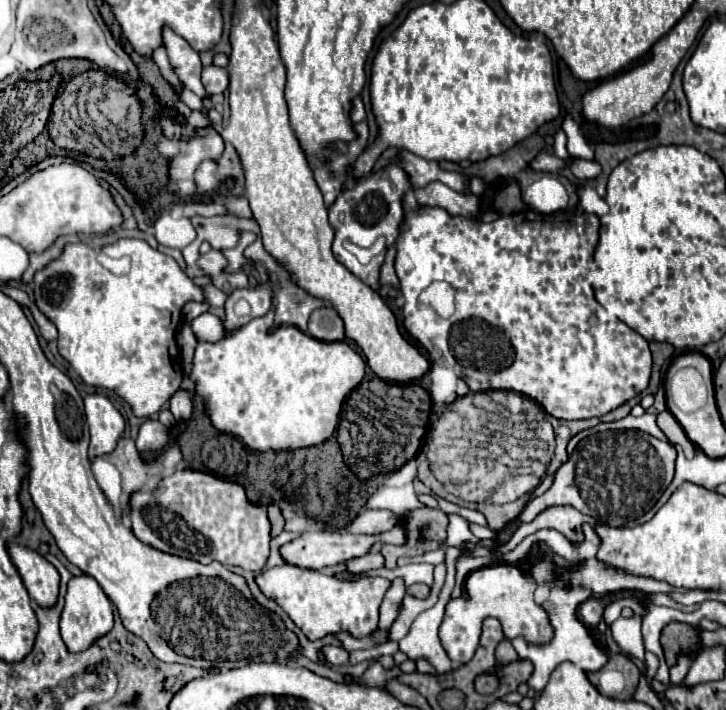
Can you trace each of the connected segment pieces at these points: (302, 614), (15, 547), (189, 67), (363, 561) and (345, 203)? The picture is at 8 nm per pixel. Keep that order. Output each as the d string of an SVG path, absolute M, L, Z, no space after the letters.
M289 564L263 570L257 576L257 584L263 594L273 598L291 616L291 620L305 632L309 640L321 640L327 634L339 632L351 632L357 638L369 636L373 630L377 630L379 606L387 588L391 586L391 582L385 578L363 578L357 582L343 582L335 576Z
M13 540L7 542L7 550L11 556L11 562L15 564L29 596L35 600L37 606L55 606L59 596L59 582L61 576L57 568L47 562L39 552L21 546Z
M169 28L163 30L163 40L165 40L165 48L167 48L167 54L169 54L171 66L175 68L175 74L181 78L185 88L189 88L197 96L205 98L207 92L201 84L203 66L201 66L199 54L181 36L177 36Z
M373 552L347 562L347 568L349 568L349 572L353 572L353 574L363 574L363 572L377 570L377 568L383 568L383 566L385 566L385 558L383 558L381 554L373 554Z
M373 172L371 176L361 178L353 188L345 190L343 194L339 194L339 198L335 200L335 206L329 208L329 224L335 232L335 240L333 240L333 254L335 258L349 268L361 282L365 284L377 284L379 278L379 268L383 264L385 252L381 252L377 258L373 258L369 264L359 264L359 260L345 250L343 242L349 238L353 244L361 246L361 248L369 248L373 246L373 242L383 236L387 240L387 246L391 246L403 226L403 196L409 190L409 178L405 172Z

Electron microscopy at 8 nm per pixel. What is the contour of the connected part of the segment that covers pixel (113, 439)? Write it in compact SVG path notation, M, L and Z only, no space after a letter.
M89 394L85 398L85 414L91 432L89 456L97 458L101 454L111 452L125 428L125 420L119 410L109 398L101 394Z

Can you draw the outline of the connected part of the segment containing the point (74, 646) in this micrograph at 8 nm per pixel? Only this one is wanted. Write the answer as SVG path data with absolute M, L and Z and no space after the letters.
M83 574L71 578L67 586L65 596L65 608L61 614L61 636L69 652L83 652L91 646L91 642L97 642L99 638L107 636L113 626L113 604L107 598L107 594L101 590L101 586L95 582L95 578Z

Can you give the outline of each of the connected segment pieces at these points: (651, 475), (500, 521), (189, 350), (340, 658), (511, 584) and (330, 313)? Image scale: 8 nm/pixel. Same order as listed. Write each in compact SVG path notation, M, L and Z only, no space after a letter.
M609 430L609 432L593 434L593 436L585 438L585 442L581 442L575 448L575 452L569 456L569 460L555 472L553 486L543 496L529 500L529 504L525 506L519 520L533 522L537 514L541 514L543 510L547 510L551 506L573 506L579 512L593 516L595 520L599 520L607 526L623 526L623 524L643 516L661 498L663 490L673 480L675 458L677 458L677 452L675 452L673 444L661 442L639 430L625 430L625 432Z
M523 496L523 498L519 498L519 500L511 502L511 504L501 504L501 506L483 504L479 510L485 514L487 526L497 532L497 530L501 530L503 526L507 526L511 520L515 520L515 518L521 514L521 510L523 510L523 506L527 504L527 500L529 500L529 498Z
M183 324L183 328L179 330L177 340L179 340L179 346L181 346L181 354L183 354L183 368L189 374L191 362L193 362L193 352L195 352L195 346L197 346L197 338L193 336L189 324Z
M327 644L321 648L321 654L325 656L325 660L333 666L341 666L341 664L347 664L349 660L349 652L341 646L333 646L333 644Z
M497 564L497 566L475 570L467 578L467 598L449 600L449 604L445 608L445 618L439 626L441 644L447 650L453 664L461 666L473 658L473 652L479 646L481 622L489 616L503 622L503 634L509 640L525 636L531 644L549 642L553 636L553 630L551 630L551 624L547 620L545 610L535 604L533 592L535 592L533 576L517 566Z
M323 306L323 308L319 308L319 310L315 310L311 314L309 332L317 340L325 340L325 342L341 342L341 340L345 340L343 320L337 314L337 310L329 308L329 306Z

